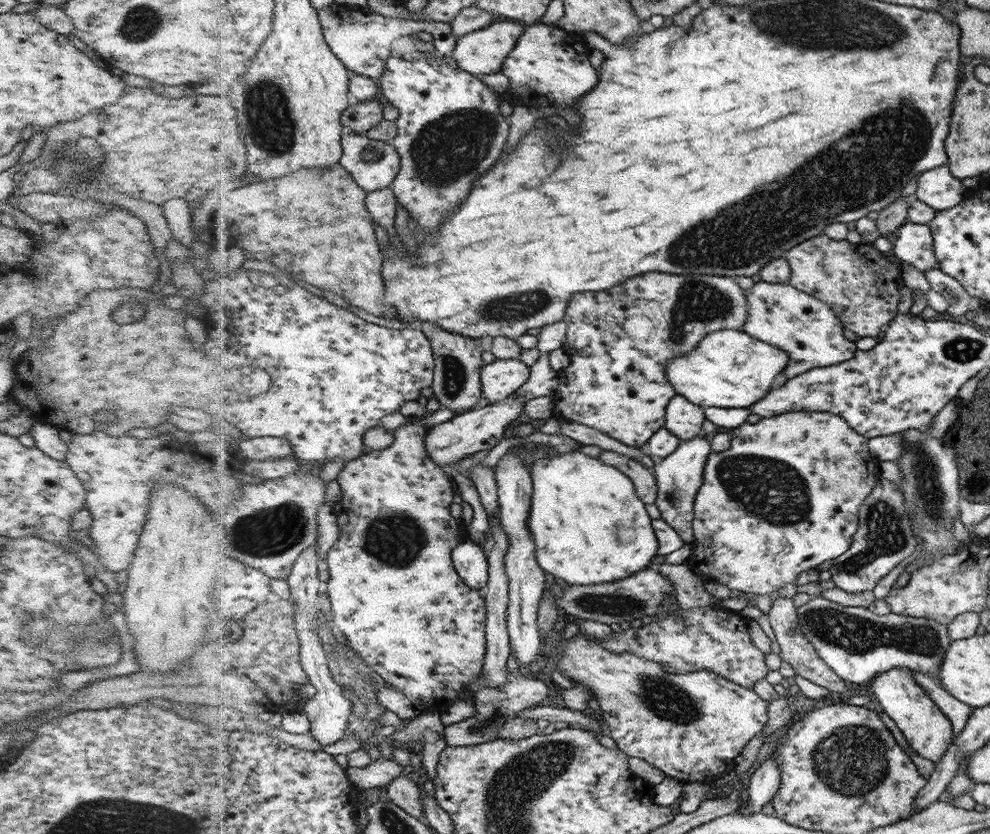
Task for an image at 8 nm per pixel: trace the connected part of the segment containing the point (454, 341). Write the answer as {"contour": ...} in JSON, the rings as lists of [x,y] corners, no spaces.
{"contour":[[[432,323],[428,328],[427,335],[432,339],[438,358],[435,383],[432,388],[442,407],[455,410],[456,415],[474,409],[475,404],[483,397],[480,374],[485,364],[482,361],[483,349],[480,339],[465,337],[463,334],[446,330],[436,323]]]}

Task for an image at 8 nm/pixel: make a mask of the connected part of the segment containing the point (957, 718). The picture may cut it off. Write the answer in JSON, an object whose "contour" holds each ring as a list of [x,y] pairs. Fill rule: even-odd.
{"contour":[[[912,670],[913,677],[921,684],[921,687],[932,696],[932,700],[948,717],[953,724],[954,733],[957,735],[967,723],[972,713],[972,706],[964,704],[961,700],[954,698],[944,687],[940,686],[930,675],[924,674],[919,670]]]}

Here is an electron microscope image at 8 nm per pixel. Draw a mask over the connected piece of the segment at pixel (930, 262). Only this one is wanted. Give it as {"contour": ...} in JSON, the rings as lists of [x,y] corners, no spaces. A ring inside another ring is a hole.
{"contour":[[[906,222],[897,230],[893,254],[901,262],[914,266],[925,274],[931,268],[939,268],[934,251],[934,237],[931,228],[926,224],[912,224]]]}

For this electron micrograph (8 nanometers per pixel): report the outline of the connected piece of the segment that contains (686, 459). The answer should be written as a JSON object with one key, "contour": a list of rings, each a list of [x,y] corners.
{"contour":[[[703,434],[692,440],[681,442],[678,448],[665,459],[657,459],[652,468],[658,478],[658,499],[656,506],[661,512],[661,519],[672,525],[682,537],[684,543],[692,544],[694,540],[693,518],[694,501],[697,492],[702,486],[705,464],[711,453],[711,442]]]}

